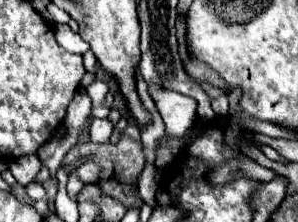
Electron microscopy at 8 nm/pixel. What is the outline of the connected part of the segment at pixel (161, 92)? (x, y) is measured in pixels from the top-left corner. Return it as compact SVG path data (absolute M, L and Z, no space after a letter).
M157 83L149 85L149 95L155 101L159 113L163 115L165 133L169 137L181 137L193 125L195 115L197 115L195 99L169 91L169 89L163 89Z

